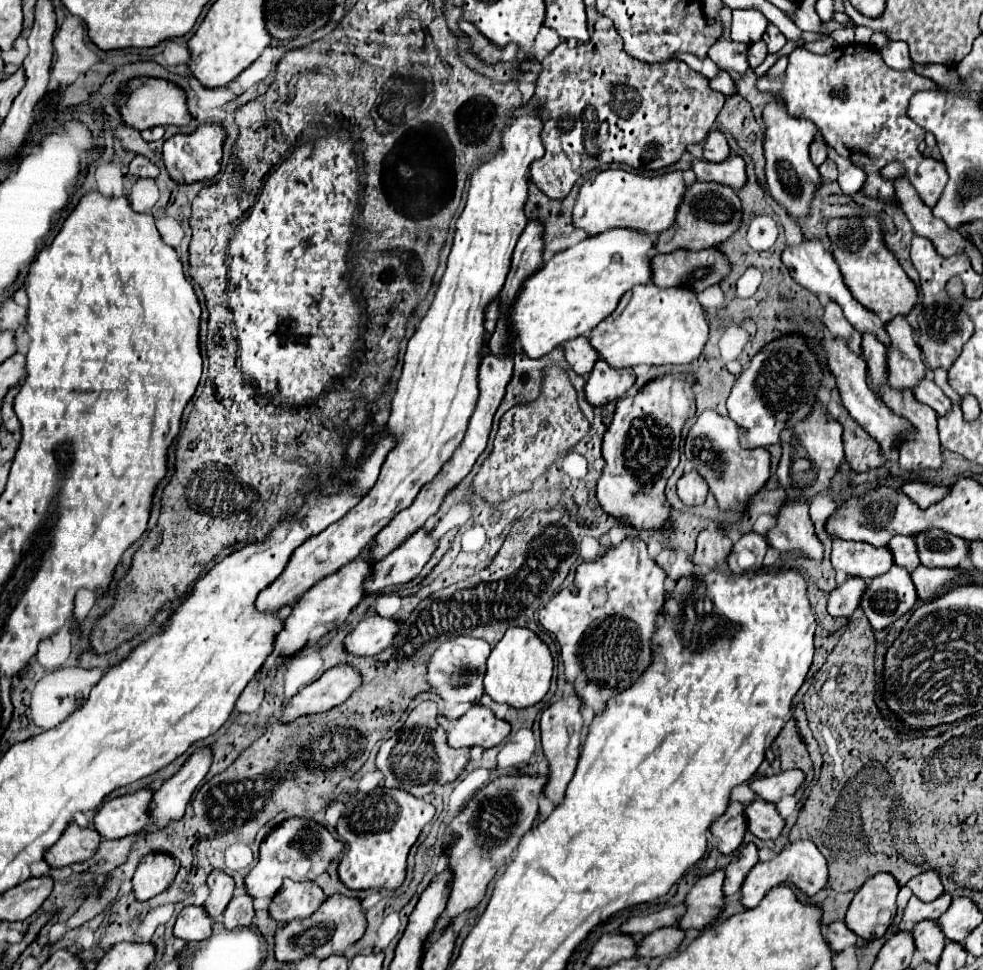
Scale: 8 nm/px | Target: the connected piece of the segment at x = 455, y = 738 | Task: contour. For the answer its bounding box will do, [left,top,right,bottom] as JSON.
[447,703,511,747]

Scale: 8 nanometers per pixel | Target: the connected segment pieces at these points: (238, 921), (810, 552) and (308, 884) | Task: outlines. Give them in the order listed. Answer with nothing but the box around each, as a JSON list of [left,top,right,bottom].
[[223,895,255,929],[767,501,823,561],[269,879,327,921]]

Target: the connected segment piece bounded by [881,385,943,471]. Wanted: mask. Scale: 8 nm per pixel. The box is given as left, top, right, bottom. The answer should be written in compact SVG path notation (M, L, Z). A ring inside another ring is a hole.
M887 385L887 387L881 387L881 395L883 395L885 405L891 411L895 411L895 415L911 421L917 427L917 433L915 435L909 435L903 441L901 449L899 449L899 465L901 465L901 469L903 471L941 469L941 465L943 465L943 449L941 449L941 443L939 443L939 429L937 429L939 415L935 411L931 411L931 407L919 403L911 391L895 391L895 389L891 389Z

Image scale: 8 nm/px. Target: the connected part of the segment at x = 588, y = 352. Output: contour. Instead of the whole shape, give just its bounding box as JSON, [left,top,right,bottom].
[563,337,599,375]

